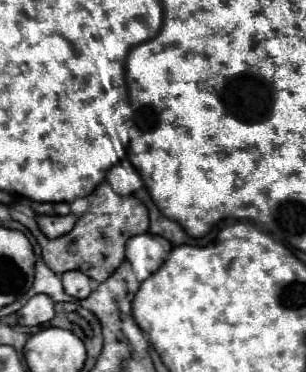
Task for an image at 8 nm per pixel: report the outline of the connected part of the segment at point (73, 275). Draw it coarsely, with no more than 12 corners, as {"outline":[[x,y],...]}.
{"outline":[[81,271],[63,273],[65,293],[89,297],[93,281]]}

